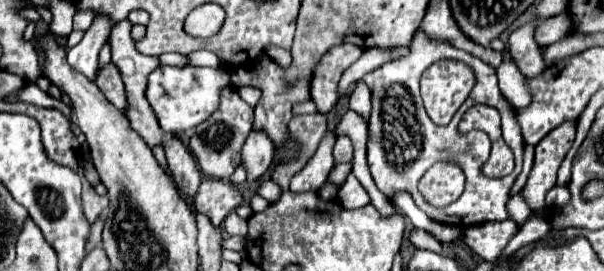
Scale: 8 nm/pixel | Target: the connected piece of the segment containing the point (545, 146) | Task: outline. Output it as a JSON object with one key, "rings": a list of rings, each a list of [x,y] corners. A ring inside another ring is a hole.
{"rings":[[[565,121],[547,133],[535,147],[535,163],[523,189],[523,197],[531,209],[545,207],[545,195],[555,185],[557,169],[573,145],[575,129],[575,121]]]}

